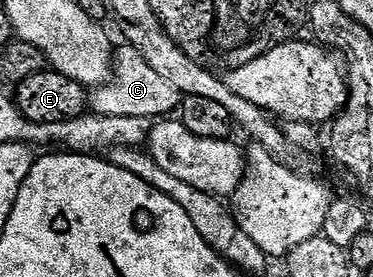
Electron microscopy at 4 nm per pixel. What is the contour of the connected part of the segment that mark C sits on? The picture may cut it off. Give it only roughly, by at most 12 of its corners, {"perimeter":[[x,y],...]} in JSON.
{"perimeter":[[128,43],[92,93],[98,116],[165,118],[182,95]]}

